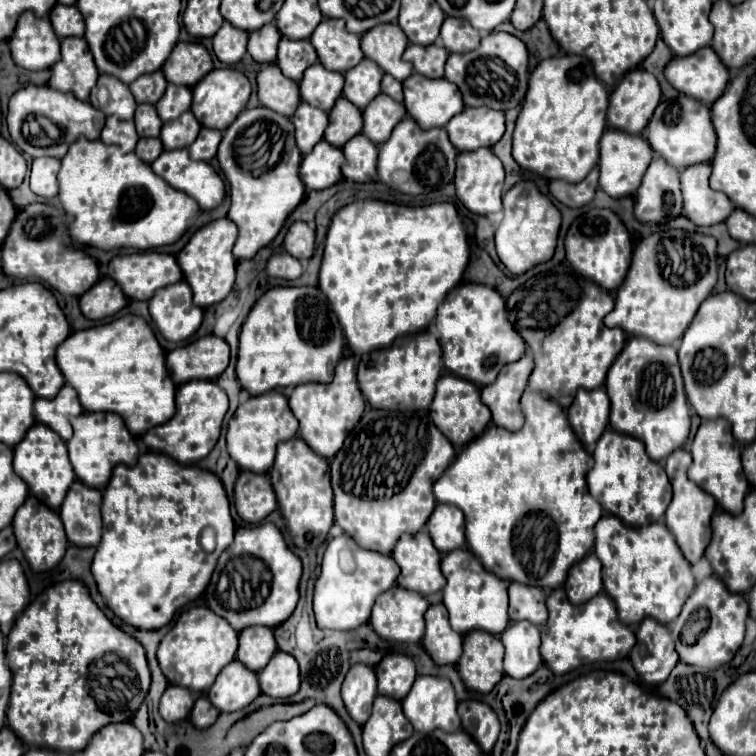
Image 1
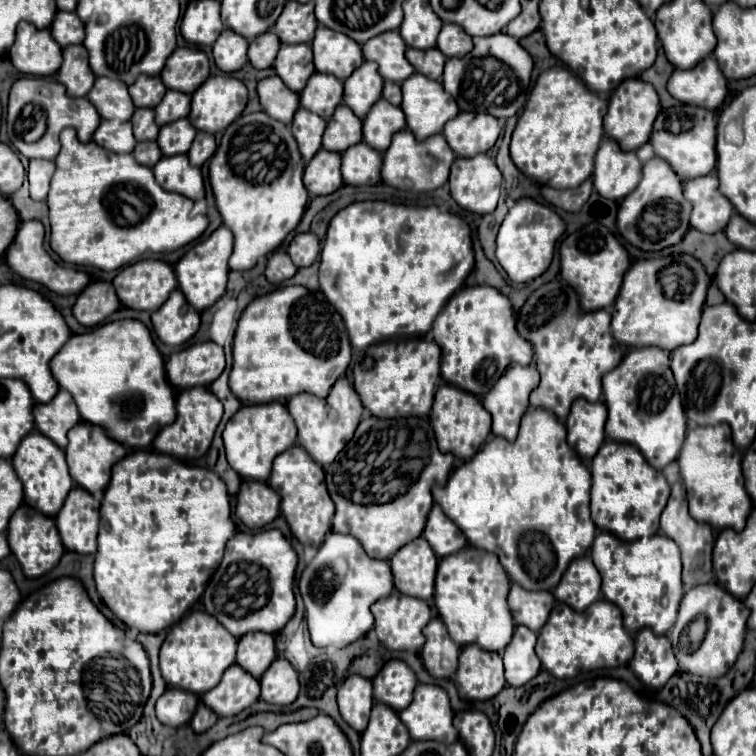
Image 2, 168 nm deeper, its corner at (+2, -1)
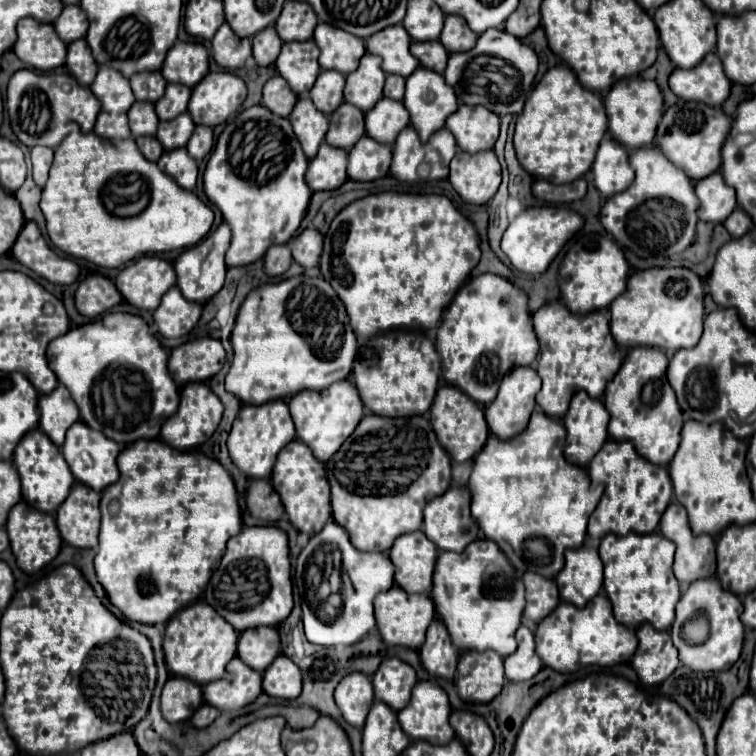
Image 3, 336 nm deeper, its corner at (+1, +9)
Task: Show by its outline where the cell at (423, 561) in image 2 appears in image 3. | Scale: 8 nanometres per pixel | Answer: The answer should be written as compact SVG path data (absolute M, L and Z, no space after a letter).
M421 530L401 534L389 552L395 566L397 586L401 586L409 594L429 592L433 586L437 552L437 546Z

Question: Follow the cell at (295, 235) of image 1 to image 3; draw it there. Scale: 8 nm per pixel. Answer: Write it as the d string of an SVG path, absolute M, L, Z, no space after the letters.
M305 228L287 246L291 248L297 264L301 264L303 268L311 268L311 266L319 264L319 256L321 256L321 248L323 248L323 236L315 228Z

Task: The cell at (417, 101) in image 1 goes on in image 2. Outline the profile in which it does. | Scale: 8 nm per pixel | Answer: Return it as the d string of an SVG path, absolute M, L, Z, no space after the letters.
M412 74L402 84L402 110L406 114L408 130L426 140L440 134L444 124L458 114L458 106L450 96L446 96L440 82L428 80L422 74Z

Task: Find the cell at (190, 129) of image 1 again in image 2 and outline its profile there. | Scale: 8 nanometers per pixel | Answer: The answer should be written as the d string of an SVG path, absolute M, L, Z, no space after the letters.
M180 118L172 124L162 126L156 142L164 156L176 156L176 154L186 154L190 150L194 136L196 128L188 122L188 118Z

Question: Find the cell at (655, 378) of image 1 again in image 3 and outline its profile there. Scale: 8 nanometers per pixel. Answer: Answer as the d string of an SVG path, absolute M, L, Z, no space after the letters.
M637 346L623 360L619 372L607 382L605 406L611 414L609 438L631 442L643 458L655 464L669 464L681 442L683 416L675 390L667 378L667 354L661 348Z

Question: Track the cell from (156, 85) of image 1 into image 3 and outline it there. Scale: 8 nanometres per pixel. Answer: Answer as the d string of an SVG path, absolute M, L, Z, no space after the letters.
M139 72L133 74L131 78L131 88L137 100L147 100L147 102L157 102L163 96L163 90L167 86L165 78L161 72Z

